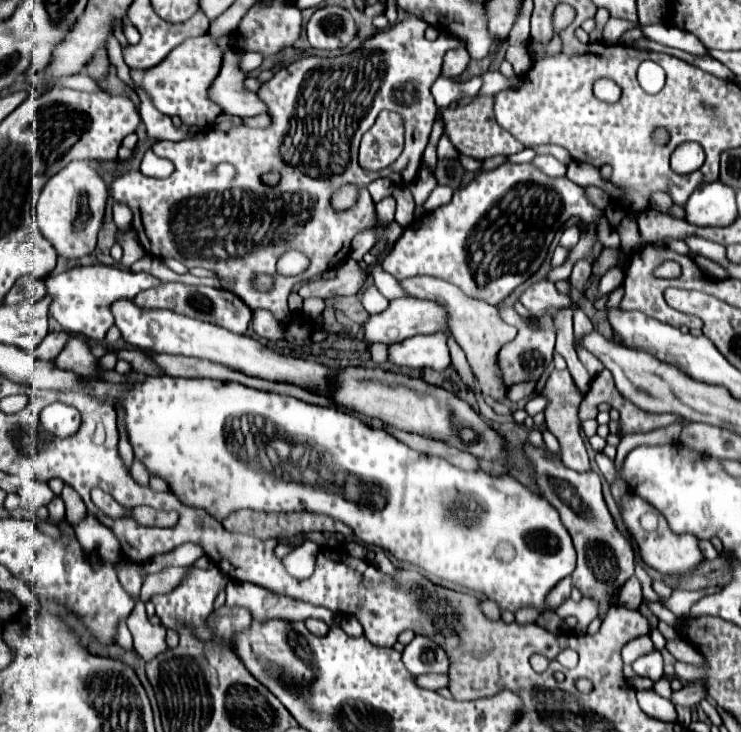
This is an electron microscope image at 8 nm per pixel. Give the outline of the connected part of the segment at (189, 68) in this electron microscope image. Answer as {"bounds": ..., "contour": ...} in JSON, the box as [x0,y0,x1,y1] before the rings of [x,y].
{"bounds":[130,33,232,127],"contour":[[[210,33],[200,37],[190,37],[186,43],[178,45],[178,49],[170,51],[166,61],[154,65],[154,69],[130,69],[130,79],[136,87],[148,93],[154,107],[174,117],[178,115],[184,125],[200,125],[206,127],[214,123],[214,119],[222,113],[222,109],[208,97],[208,89],[216,75],[220,73],[222,55],[226,49],[232,47],[232,33],[226,33],[222,37],[212,37]]]}

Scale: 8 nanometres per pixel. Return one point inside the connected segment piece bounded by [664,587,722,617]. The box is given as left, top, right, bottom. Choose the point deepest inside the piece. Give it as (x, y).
(681, 601)

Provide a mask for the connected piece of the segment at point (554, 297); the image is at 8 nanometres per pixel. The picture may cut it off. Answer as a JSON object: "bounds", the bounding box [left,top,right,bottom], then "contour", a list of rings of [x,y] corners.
{"bounds":[518,279,572,317],"contour":[[[540,279],[534,285],[530,285],[518,299],[532,315],[540,317],[542,313],[546,313],[550,307],[570,307],[572,299],[570,297],[562,297],[562,293],[556,293],[554,283]]]}

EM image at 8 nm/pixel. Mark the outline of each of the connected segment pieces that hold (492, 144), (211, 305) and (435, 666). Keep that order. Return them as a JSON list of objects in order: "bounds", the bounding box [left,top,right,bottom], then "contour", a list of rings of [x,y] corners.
[{"bounds":[442,97,524,159],"contour":[[[476,97],[472,103],[468,103],[466,107],[448,107],[442,111],[442,119],[444,119],[444,131],[448,133],[450,141],[454,143],[454,147],[474,159],[488,159],[494,155],[512,155],[512,153],[520,153],[524,147],[520,141],[514,141],[514,137],[510,137],[510,133],[504,133],[504,129],[494,121],[494,111],[492,111],[492,97]]]},{"bounds":[134,283,252,333],"contour":[[[160,283],[158,287],[142,291],[134,299],[134,303],[142,305],[142,307],[180,311],[188,317],[220,325],[220,327],[224,327],[232,333],[246,333],[248,323],[252,319],[252,311],[246,307],[246,303],[240,301],[240,297],[236,297],[234,293],[230,293],[226,289],[212,289],[212,287],[190,287],[190,285],[182,285],[182,283]]]},{"bounds":[402,635,448,675],"contour":[[[416,635],[402,651],[404,667],[410,671],[410,675],[426,675],[436,673],[444,675],[448,671],[448,657],[444,649],[438,649],[438,645],[432,645],[428,637]]]}]

